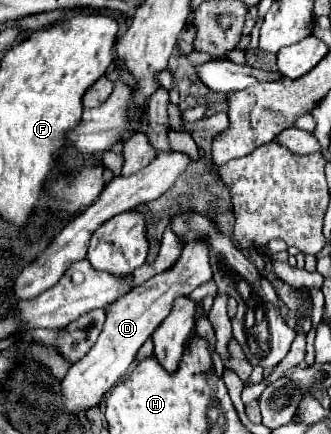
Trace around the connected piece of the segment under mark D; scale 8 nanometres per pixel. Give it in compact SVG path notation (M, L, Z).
M199 237L183 247L183 253L175 267L167 269L167 273L159 273L145 281L143 285L131 289L127 297L117 299L109 309L107 309L107 321L105 327L97 339L97 343L91 347L91 351L71 365L69 373L65 375L61 383L61 391L65 397L65 409L69 413L79 413L81 409L91 409L95 407L101 397L111 391L113 385L129 371L131 363L135 361L135 353L139 347L151 337L151 333L163 323L167 313L173 307L175 297L179 295L189 295L195 287L211 279L211 261L209 261L211 247L207 245L207 237Z

